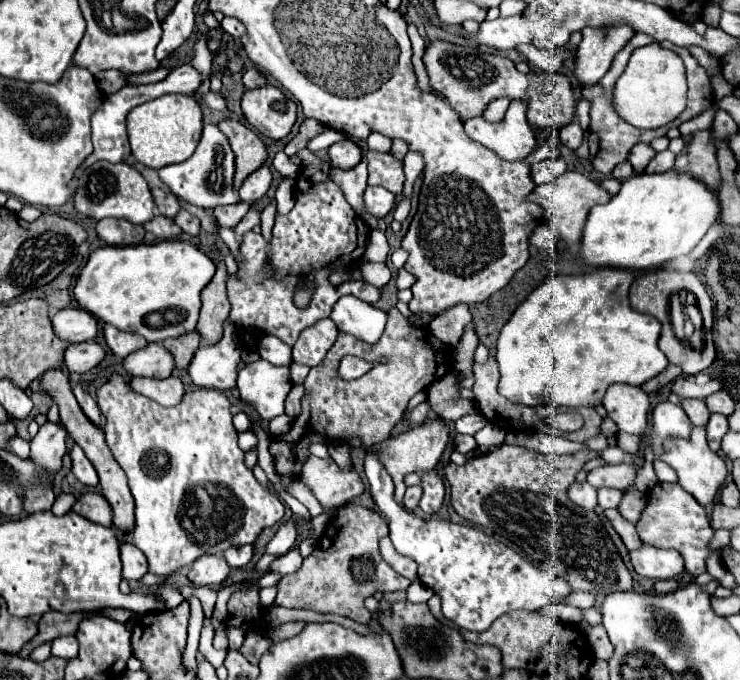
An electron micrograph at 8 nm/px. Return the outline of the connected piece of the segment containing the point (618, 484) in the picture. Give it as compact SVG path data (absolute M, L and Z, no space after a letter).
M607 464L601 468L595 468L589 472L587 482L593 484L595 488L615 488L621 492L627 492L633 486L635 480L635 466L633 464Z

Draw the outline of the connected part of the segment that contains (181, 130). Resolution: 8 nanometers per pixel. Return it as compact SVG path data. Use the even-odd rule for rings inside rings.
M165 94L151 102L145 102L129 112L127 116L127 136L131 144L131 156L135 162L147 168L163 168L175 162L187 160L201 138L201 108L193 96L183 94Z

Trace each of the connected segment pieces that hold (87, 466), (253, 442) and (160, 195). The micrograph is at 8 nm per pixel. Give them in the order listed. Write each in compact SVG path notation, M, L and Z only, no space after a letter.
M75 444L73 450L69 452L71 458L73 458L73 474L77 476L77 480L85 486L91 486L91 488L97 488L99 486L99 476L93 468L93 464L89 462L89 458L83 454L83 450Z
M241 432L239 434L239 448L243 452L249 452L249 450L257 448L257 436L253 432Z
M153 188L151 192L153 192L155 204L159 208L159 214L163 214L167 218L175 218L177 212L181 210L181 204L179 204L177 196L171 194L171 192L167 192L167 190L163 190L163 188Z

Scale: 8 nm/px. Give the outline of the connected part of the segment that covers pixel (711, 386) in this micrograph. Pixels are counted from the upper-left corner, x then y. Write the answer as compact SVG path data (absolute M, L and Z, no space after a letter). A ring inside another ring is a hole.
M681 376L679 380L675 380L675 382L673 382L671 390L673 390L675 394L679 394L681 398L707 398L709 394L713 394L713 392L721 390L721 384L719 384L717 380L709 380L707 384L699 386L699 384L697 384L697 382L693 382L691 378Z

